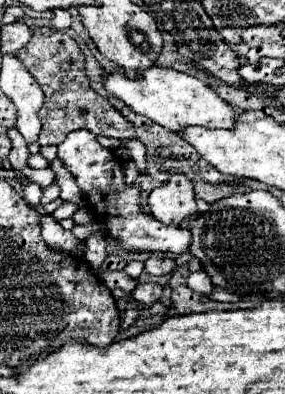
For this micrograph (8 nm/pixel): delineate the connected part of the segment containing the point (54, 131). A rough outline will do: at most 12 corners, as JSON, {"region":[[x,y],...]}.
{"region":[[33,29],[17,57],[45,93],[39,145],[133,125],[89,87],[69,35]]}

